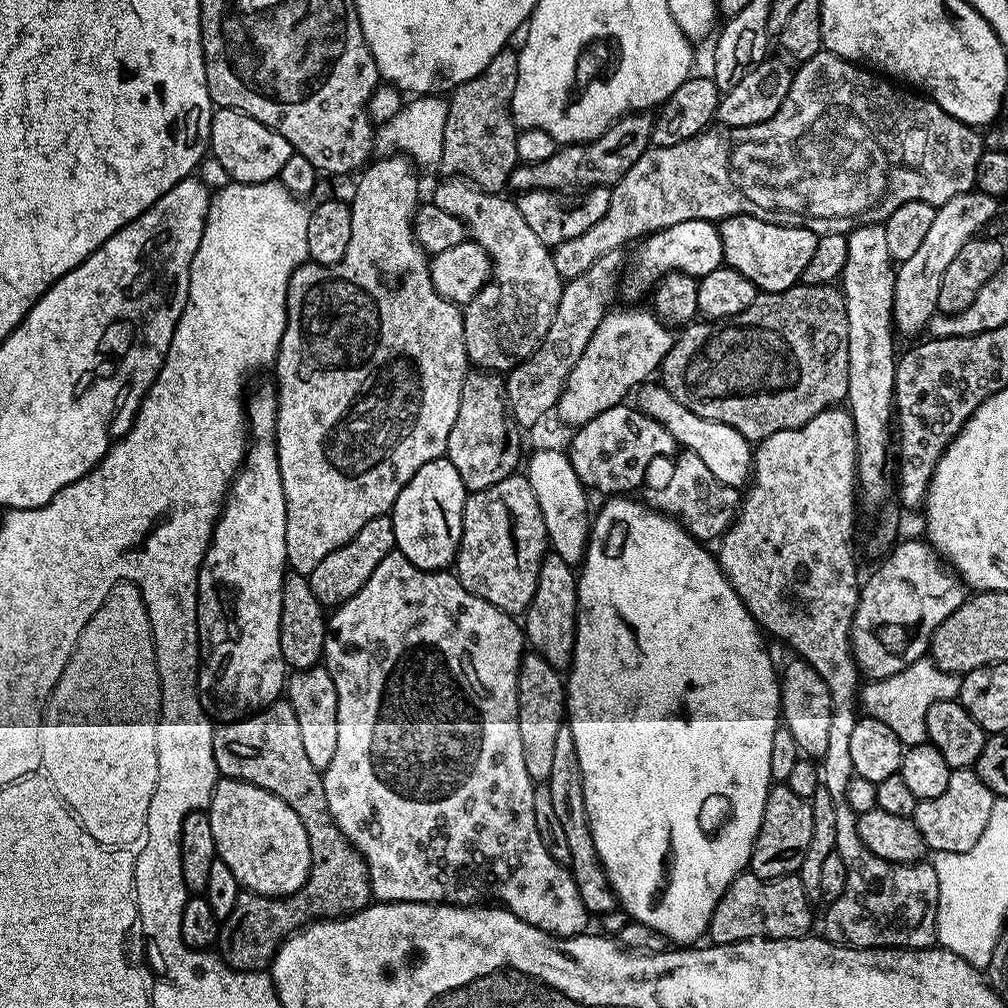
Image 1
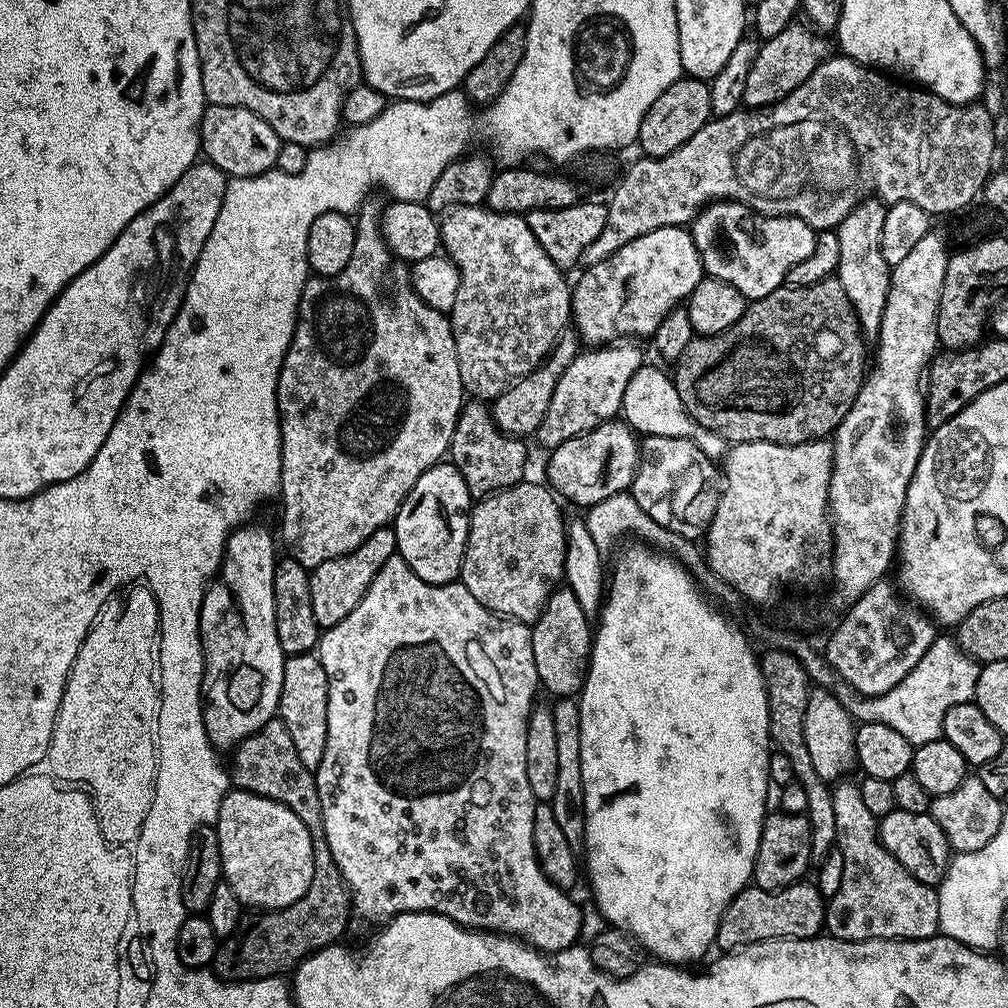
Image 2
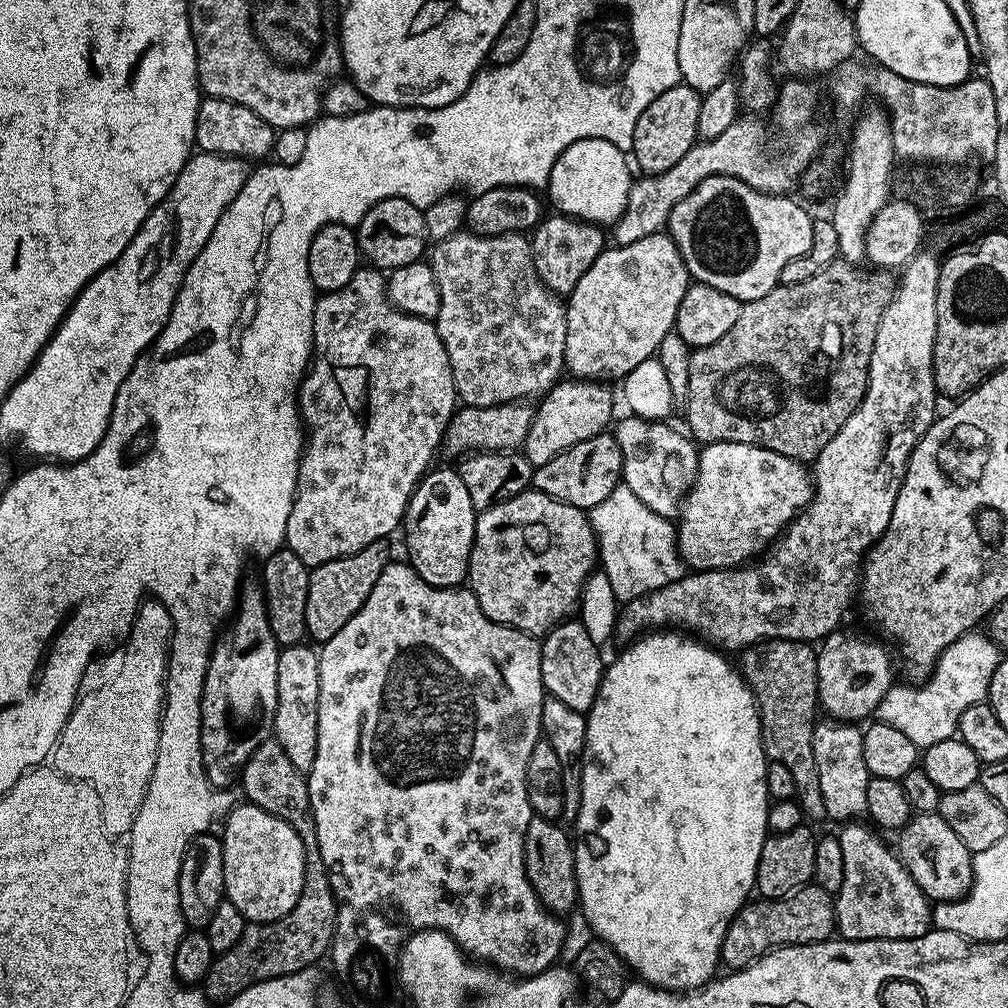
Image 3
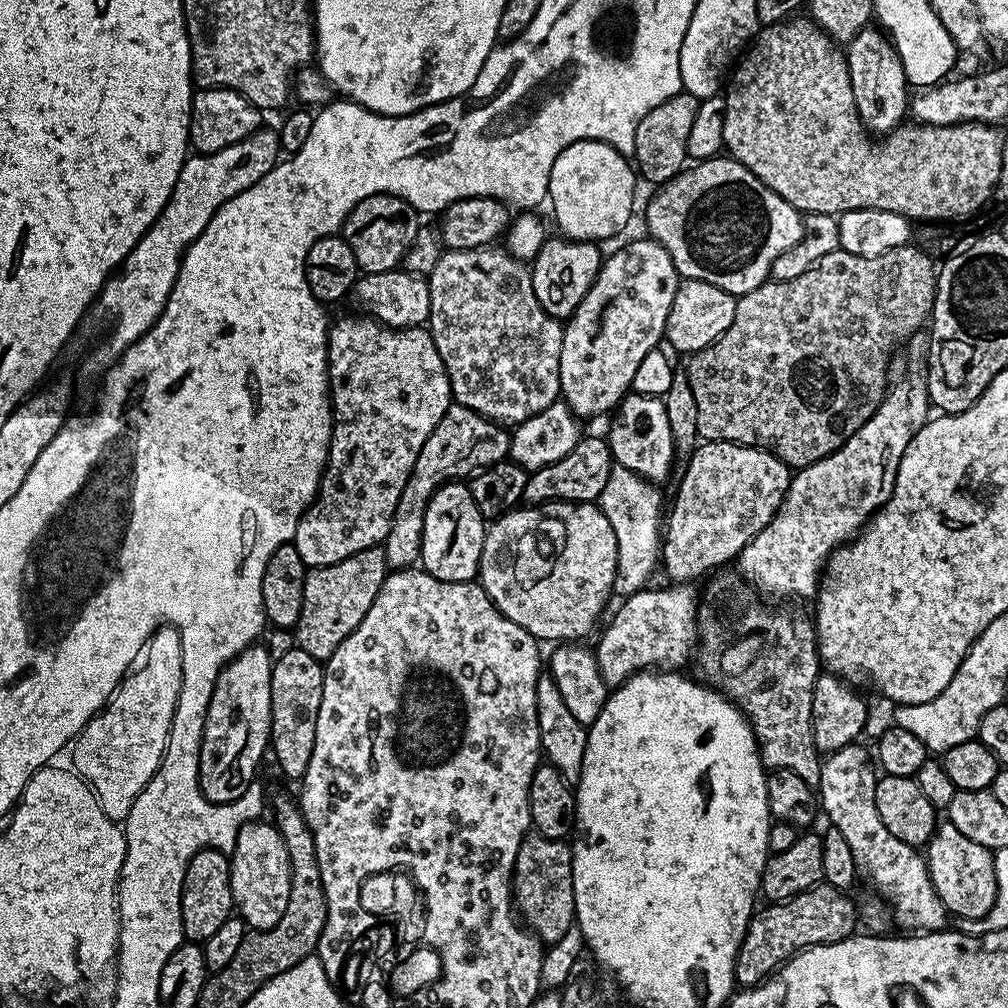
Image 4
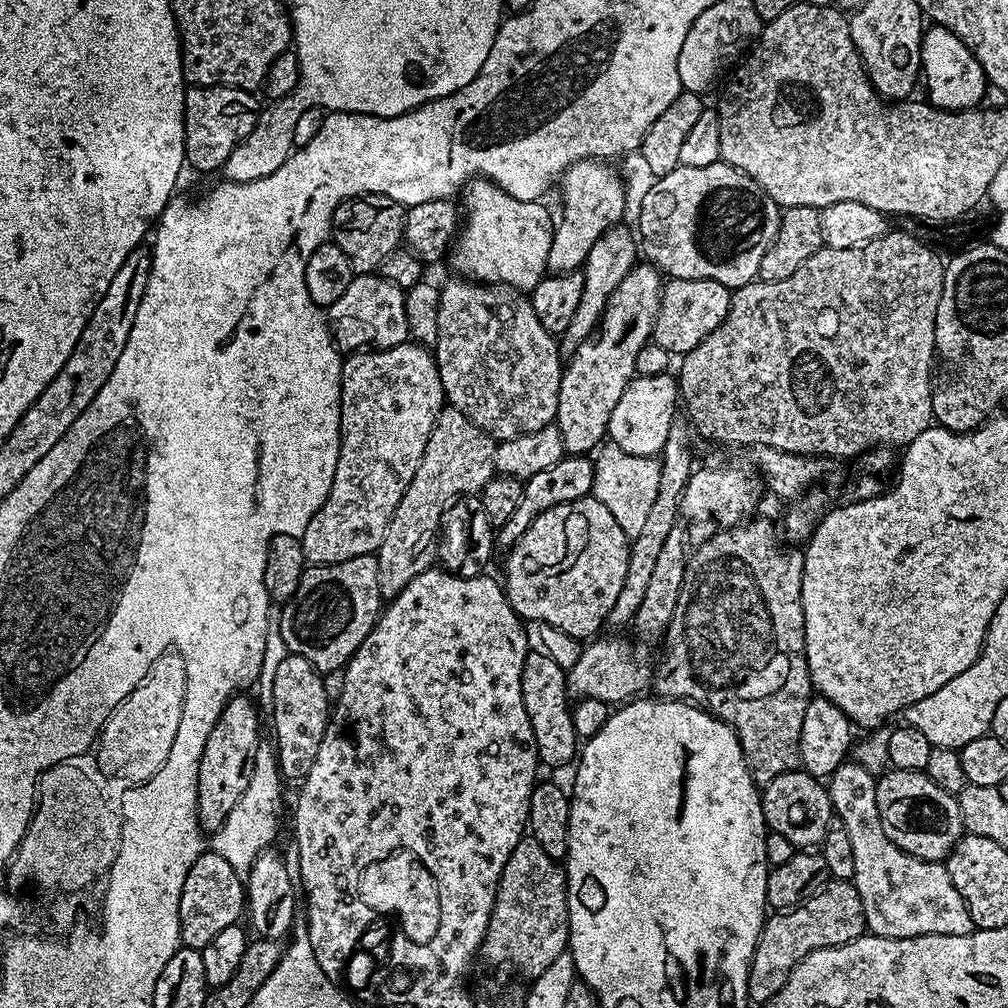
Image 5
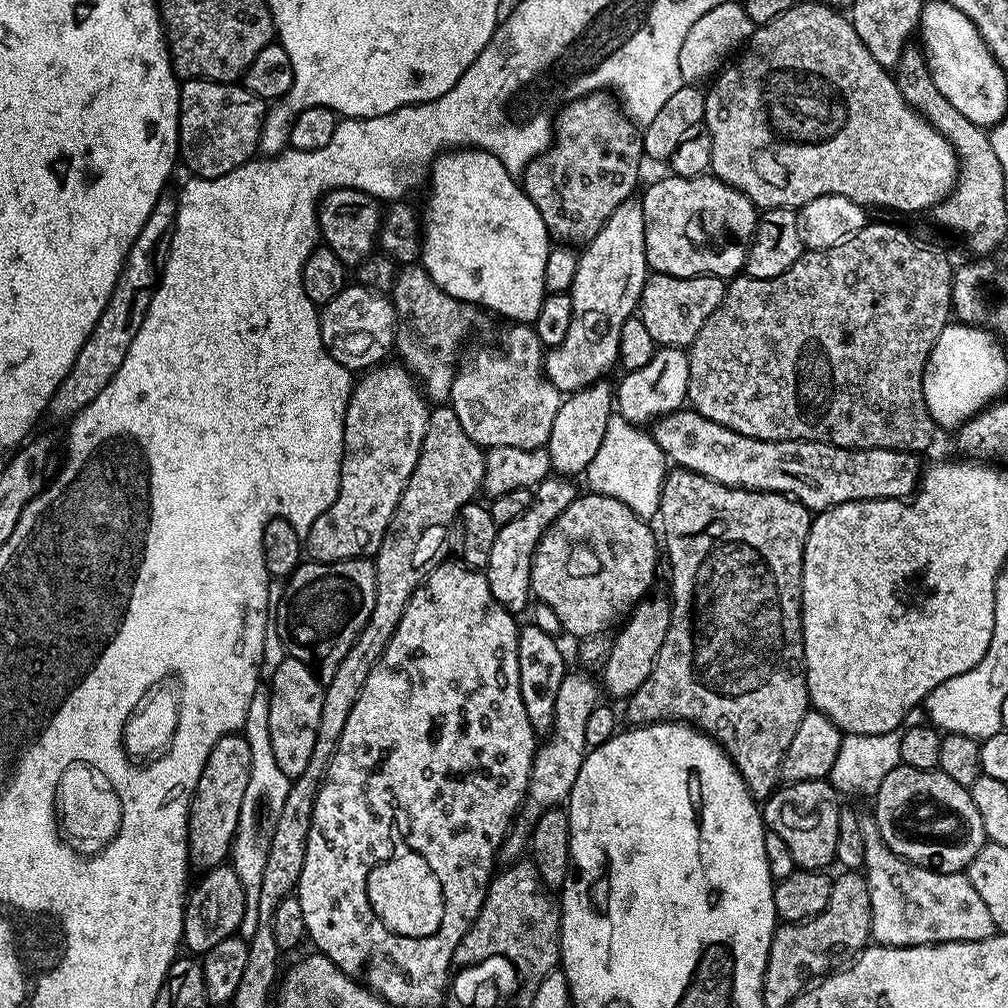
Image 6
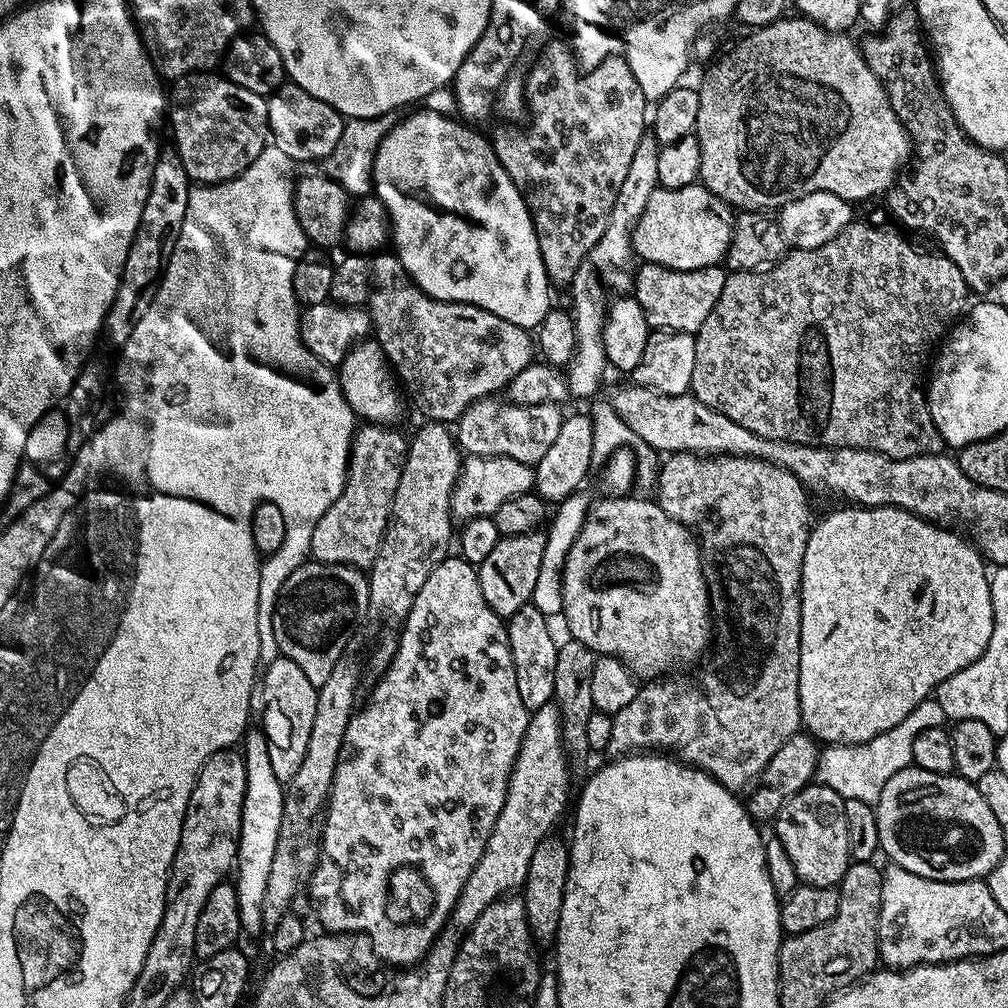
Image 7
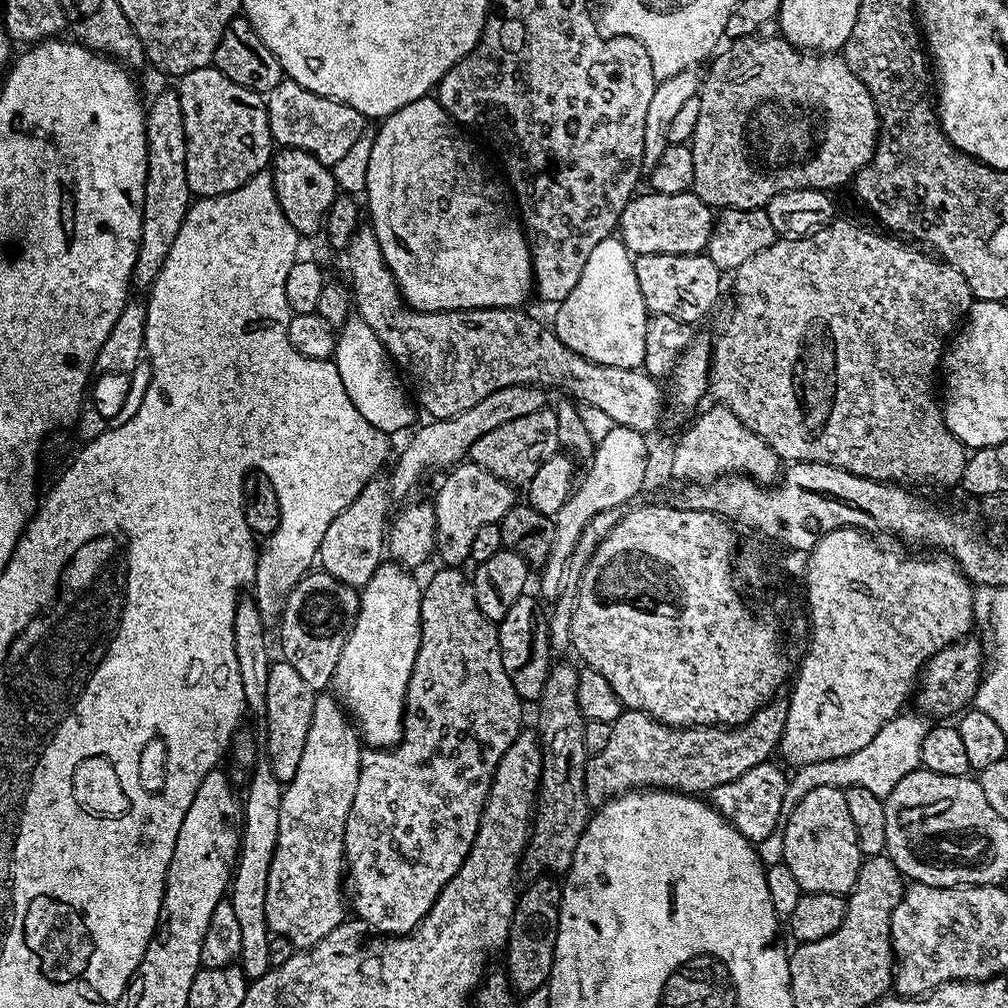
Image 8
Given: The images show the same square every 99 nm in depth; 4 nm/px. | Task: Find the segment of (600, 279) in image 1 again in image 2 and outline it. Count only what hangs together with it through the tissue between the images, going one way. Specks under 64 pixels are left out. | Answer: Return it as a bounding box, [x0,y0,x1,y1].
[491,330,578,438]

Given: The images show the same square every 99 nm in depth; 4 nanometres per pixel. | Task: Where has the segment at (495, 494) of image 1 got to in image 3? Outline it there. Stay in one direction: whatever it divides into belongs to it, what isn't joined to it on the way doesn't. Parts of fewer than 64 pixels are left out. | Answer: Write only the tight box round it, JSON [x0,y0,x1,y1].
[467,490,597,638]

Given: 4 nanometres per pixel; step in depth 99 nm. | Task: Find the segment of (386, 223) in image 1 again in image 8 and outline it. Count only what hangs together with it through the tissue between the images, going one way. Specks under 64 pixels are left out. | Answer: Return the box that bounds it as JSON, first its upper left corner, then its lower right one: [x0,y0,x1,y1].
[319,479,390,590]

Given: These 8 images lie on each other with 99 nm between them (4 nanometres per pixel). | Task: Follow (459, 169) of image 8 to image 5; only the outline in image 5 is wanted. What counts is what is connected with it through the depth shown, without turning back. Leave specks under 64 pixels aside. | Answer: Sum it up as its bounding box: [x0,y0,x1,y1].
[450,178,554,293]

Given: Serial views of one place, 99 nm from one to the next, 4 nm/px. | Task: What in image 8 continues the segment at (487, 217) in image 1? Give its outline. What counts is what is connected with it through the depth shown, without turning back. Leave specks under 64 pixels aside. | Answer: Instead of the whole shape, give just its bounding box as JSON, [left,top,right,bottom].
[470,410,560,486]

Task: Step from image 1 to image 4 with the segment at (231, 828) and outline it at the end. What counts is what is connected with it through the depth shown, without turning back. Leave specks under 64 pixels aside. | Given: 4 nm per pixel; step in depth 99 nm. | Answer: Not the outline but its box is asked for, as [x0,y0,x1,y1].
[230,823,290,930]

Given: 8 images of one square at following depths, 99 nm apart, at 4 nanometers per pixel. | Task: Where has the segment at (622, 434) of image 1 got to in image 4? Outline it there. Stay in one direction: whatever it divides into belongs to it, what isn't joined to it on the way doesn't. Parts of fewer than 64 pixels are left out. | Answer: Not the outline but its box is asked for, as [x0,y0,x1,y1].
[523,435,614,506]

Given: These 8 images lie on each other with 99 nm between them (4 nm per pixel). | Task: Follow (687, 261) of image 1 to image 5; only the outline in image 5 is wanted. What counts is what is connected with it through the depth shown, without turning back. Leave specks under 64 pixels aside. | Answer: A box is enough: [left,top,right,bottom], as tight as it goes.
[555,263,662,456]

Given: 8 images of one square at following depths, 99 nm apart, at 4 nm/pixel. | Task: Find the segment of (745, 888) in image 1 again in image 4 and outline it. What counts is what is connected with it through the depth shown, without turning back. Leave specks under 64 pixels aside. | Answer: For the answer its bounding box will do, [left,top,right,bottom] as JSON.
[736,882,858,986]

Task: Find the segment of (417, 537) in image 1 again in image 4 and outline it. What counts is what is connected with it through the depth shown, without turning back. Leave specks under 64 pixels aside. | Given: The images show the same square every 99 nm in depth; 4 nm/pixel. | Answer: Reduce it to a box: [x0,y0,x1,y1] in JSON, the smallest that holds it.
[419,482,486,582]

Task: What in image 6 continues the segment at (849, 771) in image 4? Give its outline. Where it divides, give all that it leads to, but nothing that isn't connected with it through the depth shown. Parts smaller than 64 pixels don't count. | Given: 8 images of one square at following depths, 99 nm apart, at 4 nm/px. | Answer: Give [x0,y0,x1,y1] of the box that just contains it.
[860,814,998,948]

